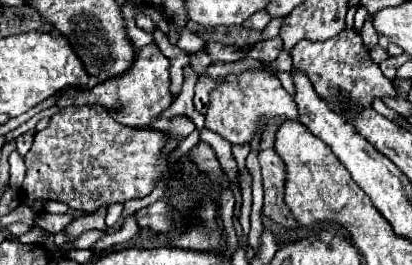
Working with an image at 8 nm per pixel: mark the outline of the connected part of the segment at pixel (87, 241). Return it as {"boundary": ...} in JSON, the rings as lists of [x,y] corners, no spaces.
{"boundary":[[[86,230],[78,240],[74,240],[72,244],[66,244],[66,246],[72,246],[72,248],[92,248],[106,234],[108,234],[106,230]]]}

